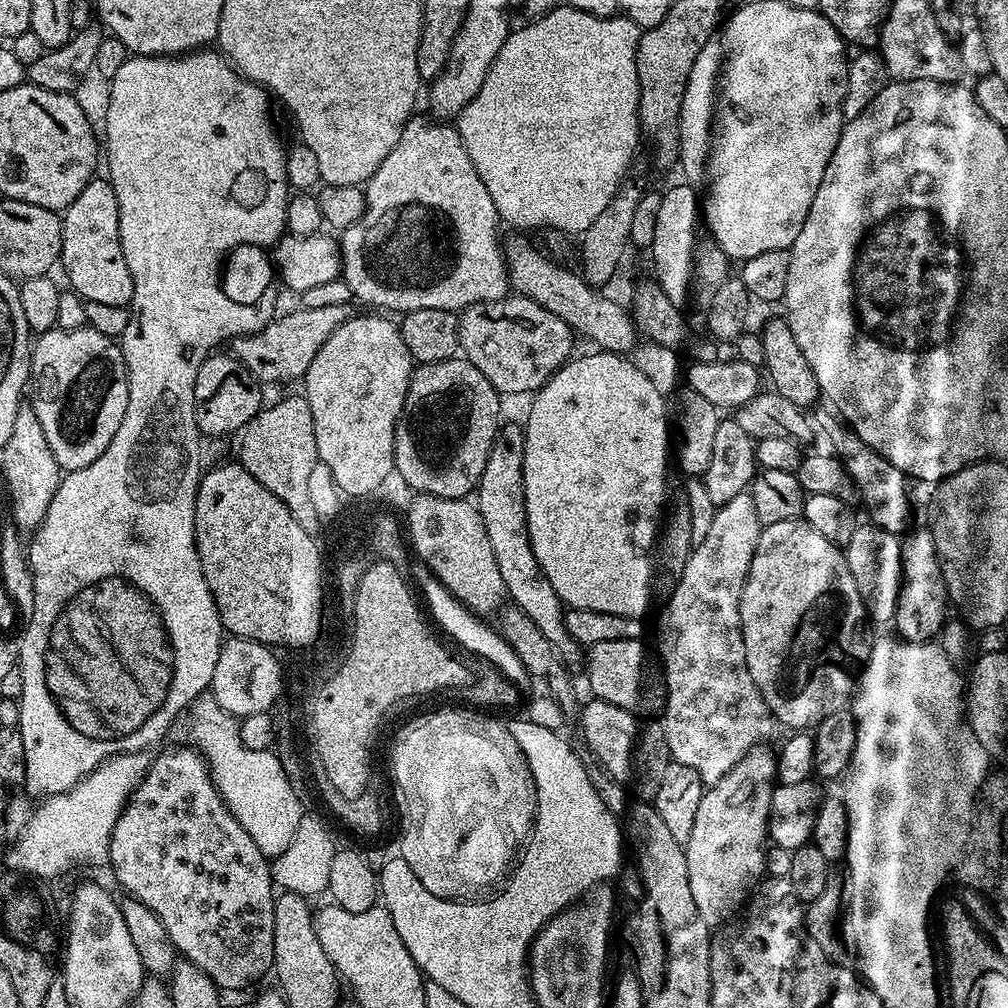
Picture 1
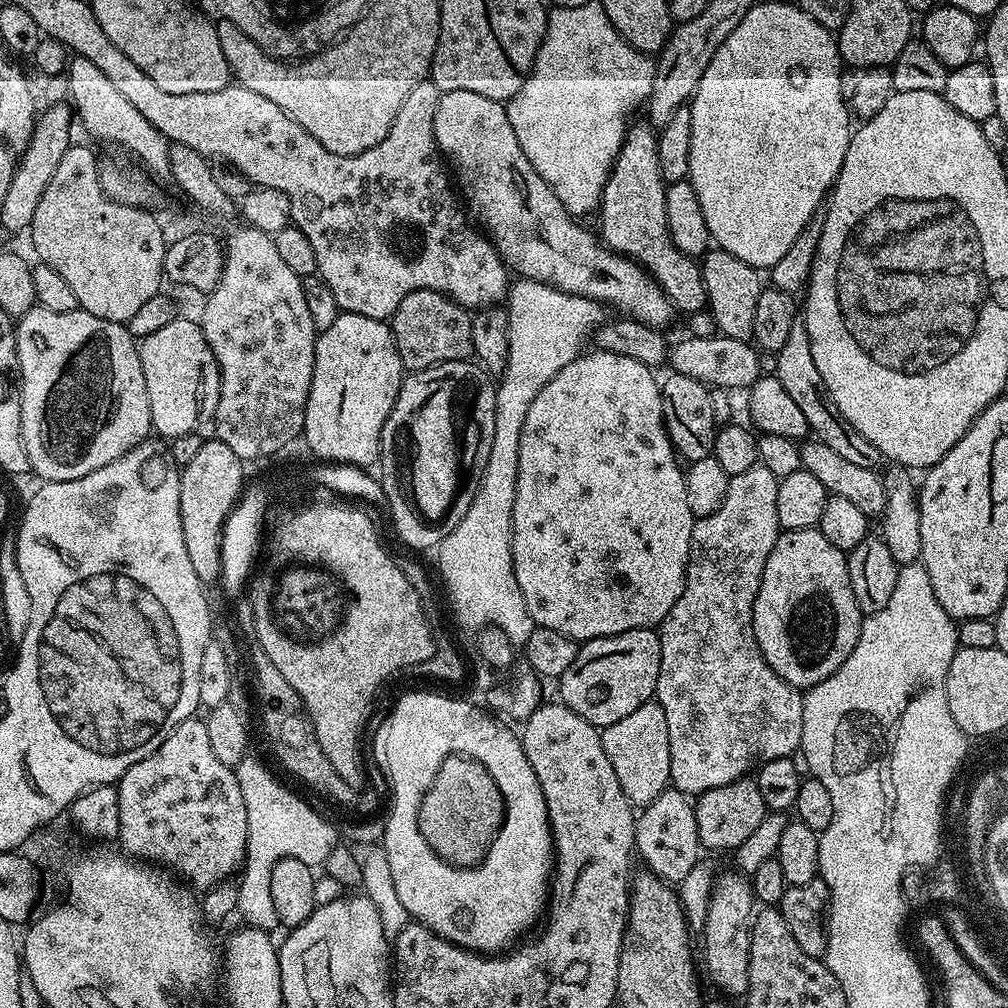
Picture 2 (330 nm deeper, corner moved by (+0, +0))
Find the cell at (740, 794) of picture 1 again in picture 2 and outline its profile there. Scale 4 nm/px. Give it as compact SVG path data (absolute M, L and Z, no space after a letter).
M735 871L732 872L726 873L721 880L719 877L710 889L712 897L708 903L706 922L702 929L702 935L704 935L704 964L702 960L702 968L703 971L704 968L708 971L713 986L718 991L725 992L725 994L720 994L725 997L743 997L747 993L748 979L750 978L750 946L752 945L752 917L754 915L752 904L754 905L754 897L751 883L743 875L737 874Z

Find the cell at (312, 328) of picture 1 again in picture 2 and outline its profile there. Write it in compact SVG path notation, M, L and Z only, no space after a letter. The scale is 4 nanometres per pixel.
M177 318L170 326L143 337L138 347L155 435L174 441L184 434L200 432L203 424L211 425L220 397L220 367L199 323Z

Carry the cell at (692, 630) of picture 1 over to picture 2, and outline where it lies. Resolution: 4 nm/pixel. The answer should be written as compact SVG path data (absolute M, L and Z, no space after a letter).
M755 464L743 474L731 477L726 486L726 496L721 506L708 517L697 519L692 526L690 538L690 554L688 555L688 577L684 579L682 598L674 602L674 610L666 614L666 618L658 625L660 634L660 669L656 683L656 703L662 706L666 714L666 730L670 734L670 781L671 787L685 792L689 798L699 797L701 792L709 792L718 786L726 786L730 782L747 777L761 762L791 757L800 747L802 738L802 702L801 689L791 688L785 680L778 678L774 670L766 662L762 650L754 634L754 598L758 598L758 590L762 582L762 574L766 570L766 558L770 558L770 550L774 550L774 542L778 542L781 526L778 522L778 486L779 479L764 464Z

